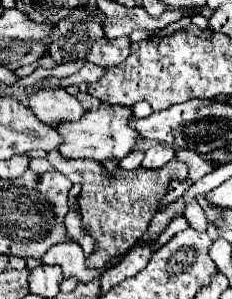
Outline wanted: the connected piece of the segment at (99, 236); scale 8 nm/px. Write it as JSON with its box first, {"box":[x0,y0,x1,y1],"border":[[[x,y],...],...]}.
{"box":[26,150,188,269],"border":[[[31,150],[26,155],[31,159],[46,158],[54,169],[60,171],[82,171],[84,183],[78,195],[78,211],[82,215],[82,229],[96,241],[92,255],[86,257],[88,269],[108,269],[112,259],[124,257],[148,231],[152,217],[158,213],[158,203],[166,197],[170,183],[188,179],[188,165],[178,159],[168,161],[162,169],[138,167],[134,171],[126,171],[118,167],[114,171],[106,171],[92,159],[64,159],[58,151]]]}

